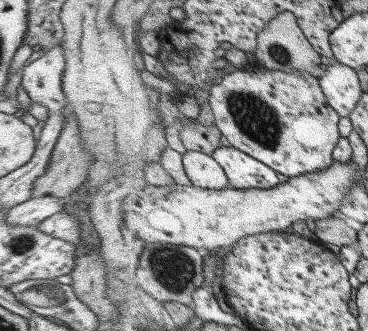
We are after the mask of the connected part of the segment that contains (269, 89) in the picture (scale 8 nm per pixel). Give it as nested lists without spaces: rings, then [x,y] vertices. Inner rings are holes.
[[[260,64],[252,71],[228,68],[221,83],[211,85],[208,91],[215,124],[231,146],[258,158],[277,172],[289,178],[298,177],[324,171],[335,161],[333,153],[342,139],[338,131],[341,115],[330,105],[319,79],[306,70],[275,70]]]

